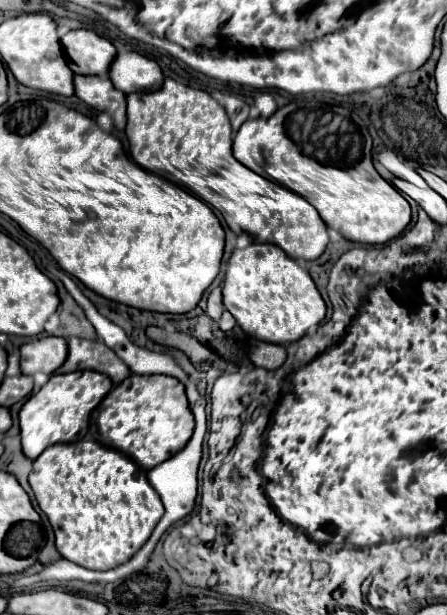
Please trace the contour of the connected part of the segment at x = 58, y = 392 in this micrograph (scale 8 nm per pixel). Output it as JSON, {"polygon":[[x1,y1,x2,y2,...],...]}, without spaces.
{"polygon":[[77,370,69,374,53,374,39,392,31,394,29,400,19,410,21,424,21,444,25,456,35,460,47,446,57,442,77,442,87,434,89,416,93,408,105,398,113,388,109,376,101,372]]}

